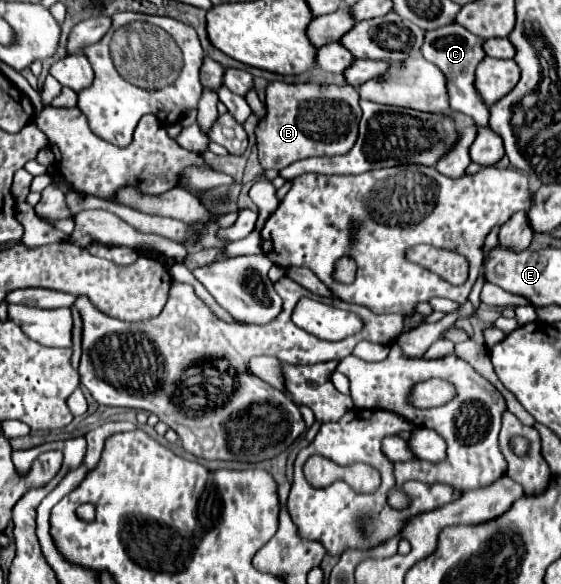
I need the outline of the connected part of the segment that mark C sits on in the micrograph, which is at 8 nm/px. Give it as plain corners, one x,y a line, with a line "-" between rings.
450,23
450,25
438,27
434,31
426,31
420,53
424,59
434,63
446,75
450,107
454,111
462,111
462,113
470,115
480,127
488,127
488,107
480,101
478,93
474,91
474,69
484,59
482,41
484,39
478,39
476,35
472,35
458,23

